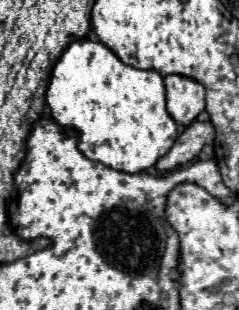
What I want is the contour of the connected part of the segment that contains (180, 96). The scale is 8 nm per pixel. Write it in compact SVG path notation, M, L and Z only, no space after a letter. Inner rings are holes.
M180 74L164 76L166 84L166 108L170 116L188 126L204 110L204 86L192 78Z

